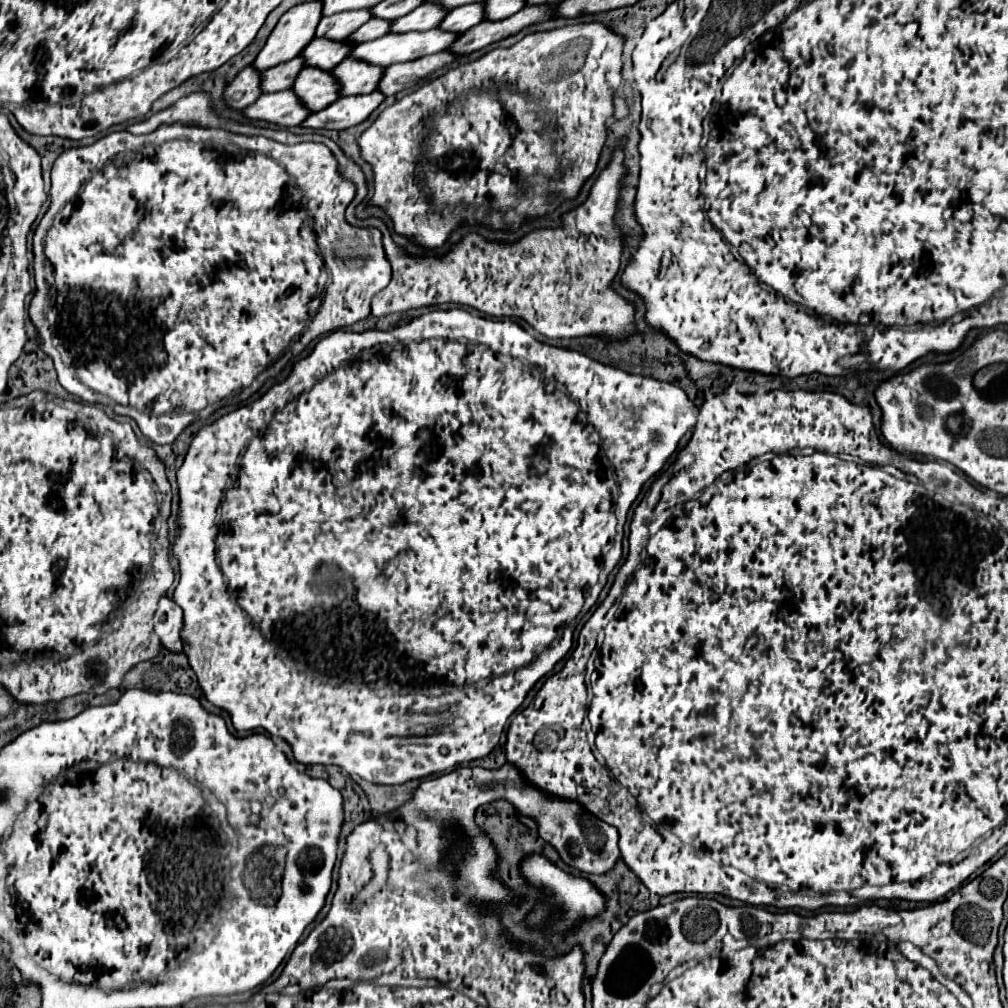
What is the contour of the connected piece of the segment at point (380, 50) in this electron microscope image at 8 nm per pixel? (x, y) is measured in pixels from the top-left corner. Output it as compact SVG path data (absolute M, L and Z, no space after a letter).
M429 29L427 33L389 33L375 41L355 45L349 57L369 65L387 67L445 51L455 37L455 33L443 33L441 29Z

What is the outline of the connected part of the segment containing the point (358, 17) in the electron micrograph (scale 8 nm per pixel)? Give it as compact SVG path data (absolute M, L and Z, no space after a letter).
M359 9L359 11L351 11L351 13L337 13L331 17L323 17L317 25L315 37L323 37L323 39L331 39L331 41L339 41L339 39L343 41L349 33L359 29L369 19L371 19L369 9Z

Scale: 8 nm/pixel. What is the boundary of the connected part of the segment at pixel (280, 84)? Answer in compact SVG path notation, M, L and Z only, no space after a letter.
M295 57L291 61L285 61L281 65L275 65L271 69L265 69L261 73L261 93L275 93L291 87L291 81L297 77L297 73L303 69L303 59Z

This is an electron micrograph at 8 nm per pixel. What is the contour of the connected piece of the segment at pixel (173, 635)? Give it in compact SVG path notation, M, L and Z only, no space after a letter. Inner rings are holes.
M161 597L159 609L153 617L155 621L155 633L165 649L171 653L181 653L183 651L183 639L181 639L181 629L183 629L183 611L179 605L175 605L173 599Z

